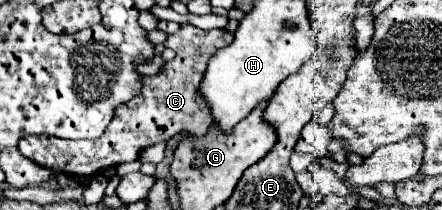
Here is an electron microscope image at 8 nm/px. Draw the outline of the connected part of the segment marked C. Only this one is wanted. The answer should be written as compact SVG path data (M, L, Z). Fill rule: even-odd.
M190 23L180 25L180 29L176 33L172 33L172 35L168 35L166 41L164 41L164 47L172 49L176 53L176 57L172 61L168 61L158 75L152 75L152 77L144 75L142 77L140 93L134 99L130 99L128 103L118 105L114 109L114 119L110 121L110 125L108 125L108 129L104 131L102 137L98 137L94 141L88 141L88 139L72 141L72 139L58 139L58 137L48 137L48 135L24 135L20 139L20 143L18 143L20 153L26 159L34 161L36 165L50 169L52 177L60 175L60 173L66 173L66 175L72 175L72 177L88 179L88 177L96 177L96 175L104 173L106 169L116 169L122 163L140 159L140 153L144 149L148 149L148 147L152 147L156 143L166 143L178 133L186 133L186 135L192 135L192 137L202 137L208 131L208 113L204 113L204 105L200 105L200 95L196 93L196 85L204 77L208 57L212 57L220 47L230 45L232 39L234 39L234 35L228 33L226 29L204 31L204 29L198 29L198 27L190 25Z

